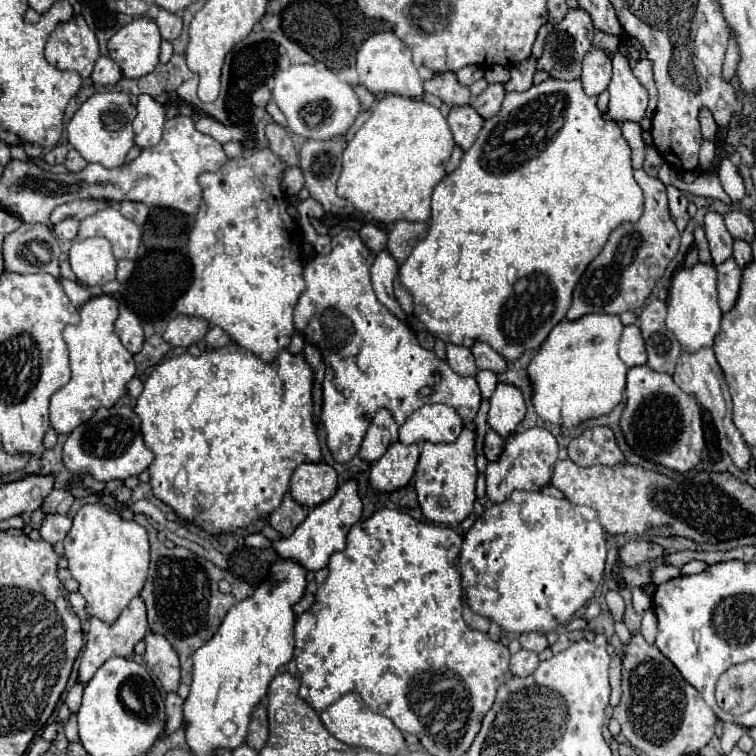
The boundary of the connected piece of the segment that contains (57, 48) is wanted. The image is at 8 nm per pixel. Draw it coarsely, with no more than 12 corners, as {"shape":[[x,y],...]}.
{"shape":[[83,15],[59,23],[45,47],[57,69],[87,79],[99,57]]}

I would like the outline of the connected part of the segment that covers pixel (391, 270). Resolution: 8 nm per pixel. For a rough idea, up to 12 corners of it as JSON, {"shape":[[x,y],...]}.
{"shape":[[377,253],[371,281],[377,299],[399,319],[405,313],[393,295],[397,261]]}

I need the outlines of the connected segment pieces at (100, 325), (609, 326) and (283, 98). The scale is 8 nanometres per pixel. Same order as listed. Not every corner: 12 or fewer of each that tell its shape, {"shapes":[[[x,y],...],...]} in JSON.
{"shapes":[[[117,301],[83,303],[67,325],[73,375],[49,399],[55,433],[69,435],[113,407],[135,375],[113,329]],[[619,315],[563,319],[527,367],[543,421],[623,401]],[[291,65],[271,95],[307,139],[347,133],[361,111],[327,67]]]}

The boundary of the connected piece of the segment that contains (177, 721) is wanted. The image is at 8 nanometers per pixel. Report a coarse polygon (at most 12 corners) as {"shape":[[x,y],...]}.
{"shape":[[169,691],[165,699],[167,729],[177,731],[183,723],[183,699]]}

